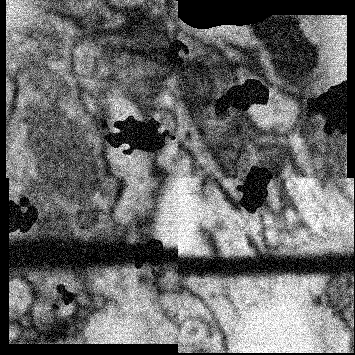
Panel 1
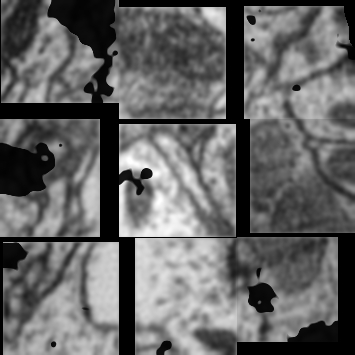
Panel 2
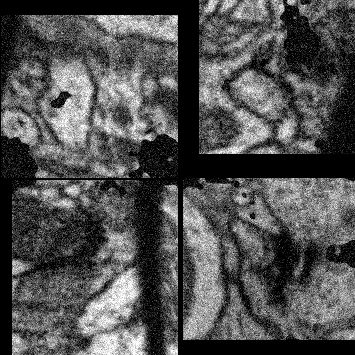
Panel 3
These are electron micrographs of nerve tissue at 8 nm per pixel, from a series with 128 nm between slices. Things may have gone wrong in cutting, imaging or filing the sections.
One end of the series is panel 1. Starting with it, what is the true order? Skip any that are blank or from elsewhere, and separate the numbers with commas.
1, 2, 3

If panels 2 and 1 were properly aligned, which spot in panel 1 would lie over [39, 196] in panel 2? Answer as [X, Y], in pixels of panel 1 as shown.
[264, 216]

